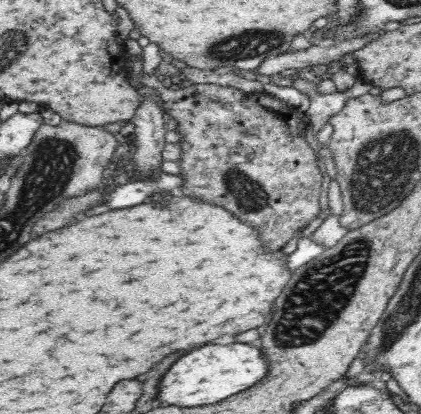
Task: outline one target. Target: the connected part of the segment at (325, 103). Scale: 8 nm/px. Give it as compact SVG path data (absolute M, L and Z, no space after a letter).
M299 79L296 87L300 92L306 92L310 95L310 104L306 114L306 122L311 126L313 134L317 139L318 133L328 124L330 117L338 114L345 106L348 100L360 98L368 93L373 86L370 83L362 83L357 80L356 83L345 91L336 91L332 94L316 93L316 82L304 81Z

